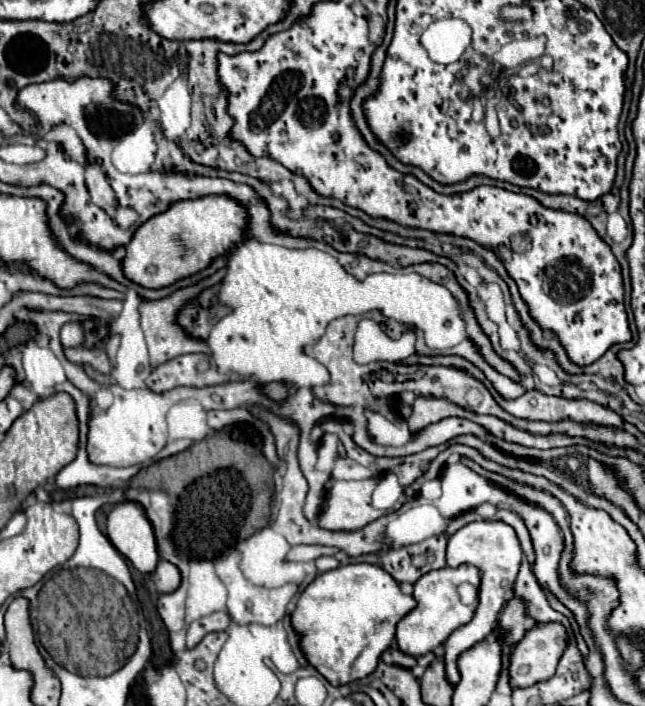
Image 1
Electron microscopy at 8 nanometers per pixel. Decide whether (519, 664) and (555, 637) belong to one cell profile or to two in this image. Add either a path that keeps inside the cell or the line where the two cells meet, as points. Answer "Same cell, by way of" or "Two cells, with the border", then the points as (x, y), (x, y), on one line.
Same cell, by way of (541, 654)

